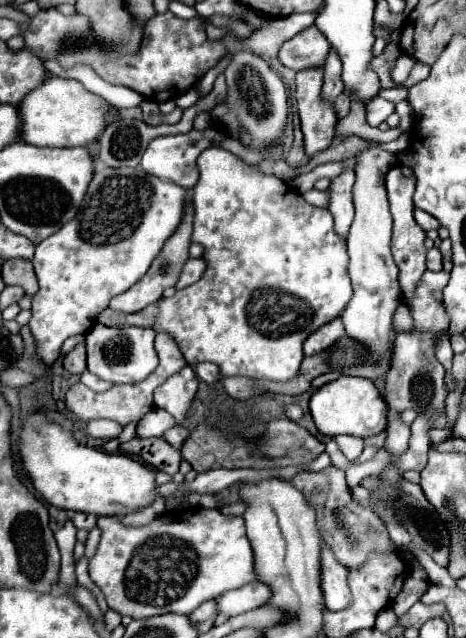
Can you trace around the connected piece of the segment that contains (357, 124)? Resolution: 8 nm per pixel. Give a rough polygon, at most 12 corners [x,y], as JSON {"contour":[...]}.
{"contour":[[357,97],[350,112],[337,123],[341,137],[357,135],[367,141],[393,141],[399,129],[373,129],[365,104]]}

